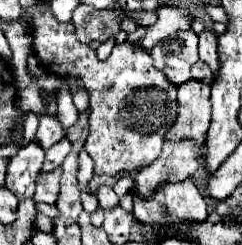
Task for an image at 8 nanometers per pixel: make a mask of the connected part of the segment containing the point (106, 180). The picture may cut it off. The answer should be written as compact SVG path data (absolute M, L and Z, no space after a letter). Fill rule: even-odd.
M119 173L115 177L109 177L109 175L93 175L91 181L89 181L89 185L87 185L87 191L93 193L93 195L97 195L97 189L99 189L101 185L115 185L115 181L125 175L130 175L130 173Z

